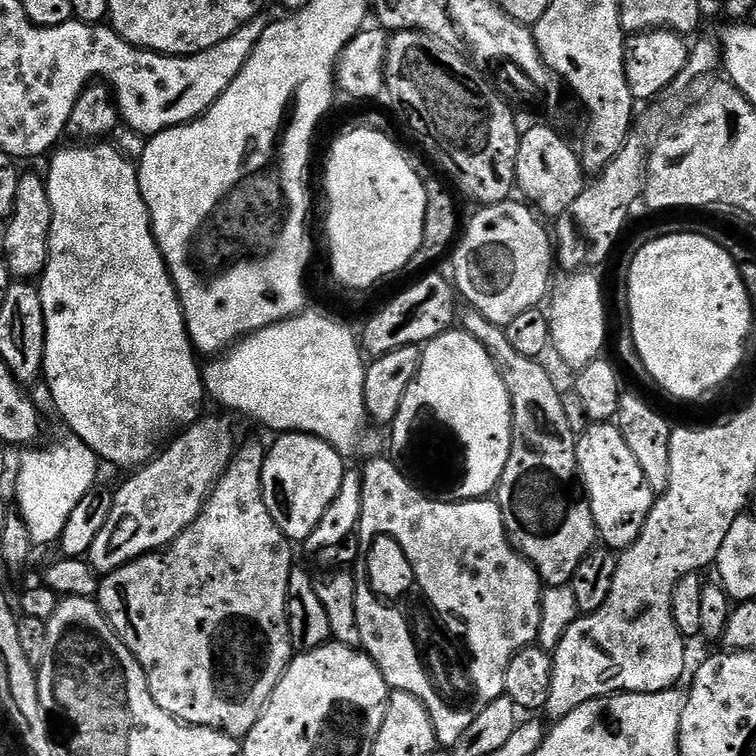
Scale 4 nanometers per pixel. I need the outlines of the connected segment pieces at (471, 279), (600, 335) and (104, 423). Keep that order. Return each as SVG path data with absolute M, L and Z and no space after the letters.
M509 198L497 204L483 205L479 209L480 213L469 222L468 229L466 224L450 256L450 261L452 260L450 276L457 293L463 299L464 296L468 299L467 307L473 312L482 314L482 318L490 318L490 322L501 326L506 326L531 308L540 308L545 303L550 292L550 285L553 283L553 237L549 229L548 232L544 229L545 221L527 203L517 200Z
M592 270L571 273L560 285L555 285L550 296L552 309L547 309L552 348L560 360L571 370L585 368L590 362L601 359L604 339L608 336L608 312L604 309L604 288L597 273Z
M84 142L81 144L84 144L81 148L61 147L53 151L47 161L49 164L46 183L50 194L52 221L50 222L50 254L44 267L44 275L38 280L46 322L46 350L42 376L48 382L54 396L55 411L68 423L67 431L77 436L86 446L90 446L90 450L94 450L105 465L117 464L120 468L135 470L144 467L149 460L153 459L161 451L165 442L171 441L177 434L201 419L205 411L203 410L204 400L206 401L202 364L196 361L198 353L192 347L192 339L188 336L184 311L180 305L180 295L176 292L172 275L168 272L164 256L152 233L152 219L146 202L142 198L137 165L122 155L115 143Z

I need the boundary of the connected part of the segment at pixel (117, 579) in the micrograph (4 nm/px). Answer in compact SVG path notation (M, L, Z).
M248 444L239 449L233 455L232 463L224 471L223 476L216 483L212 493L208 495L208 501L204 503L204 509L198 514L198 518L178 537L174 543L158 552L149 552L147 556L140 556L130 561L126 566L107 573L100 580L98 603L101 610L112 623L112 629L120 635L120 640L134 654L134 658L144 668L148 675L148 689L166 710L174 718L178 718L183 724L197 724L203 728L217 728L219 732L225 732L228 736L243 738L258 722L263 714L268 699L274 694L282 674L292 661L294 649L292 639L288 633L288 583L294 567L292 561L293 545L282 534L282 530L270 518L270 510L266 510L264 491L262 490L262 470L266 455L265 445Z

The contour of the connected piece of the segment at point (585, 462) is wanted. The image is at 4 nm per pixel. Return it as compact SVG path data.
M589 423L586 434L582 434L576 441L576 466L578 479L594 514L599 539L613 550L628 548L636 541L638 534L642 534L642 526L646 526L646 518L654 503L654 493L646 482L646 474L642 474L642 466L638 466L638 458L634 458L630 446L626 446L626 438L615 423Z

